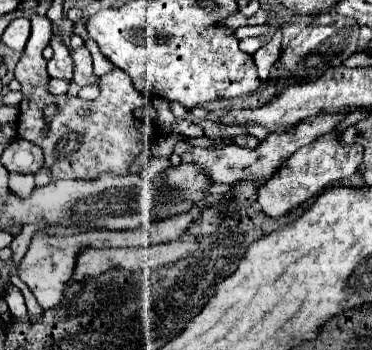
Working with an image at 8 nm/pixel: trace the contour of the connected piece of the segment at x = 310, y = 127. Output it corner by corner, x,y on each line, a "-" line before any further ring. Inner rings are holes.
322,114
316,116
312,120
304,120
302,124
298,124
290,134
270,134
264,142
260,142
260,146
256,150
248,150
242,146
226,146
220,150
214,148
196,148
190,144
176,144
174,152
182,158
182,162
192,162
198,164
202,170
208,172
210,180
214,184
234,184
238,180
260,180
260,178
270,178
274,168
278,164
282,164
282,160
290,158
298,148
312,144
318,136
324,136
328,132
332,132
332,128
344,118
344,114

